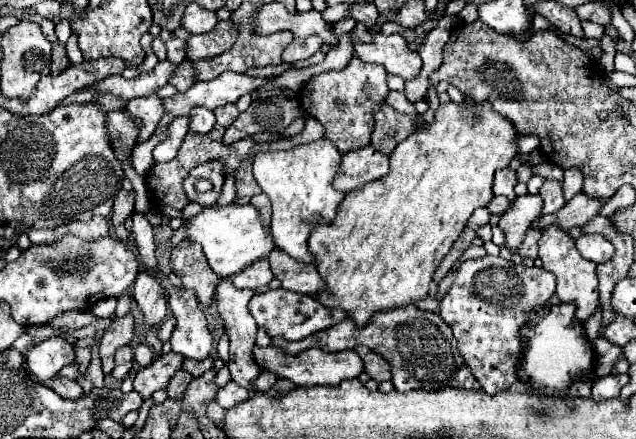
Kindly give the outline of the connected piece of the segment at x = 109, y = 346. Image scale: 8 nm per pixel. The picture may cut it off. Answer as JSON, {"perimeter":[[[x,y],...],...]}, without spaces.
{"perimeter":[[[128,312],[120,320],[116,320],[104,332],[104,336],[100,340],[100,358],[102,358],[102,370],[104,370],[104,374],[112,372],[112,368],[114,368],[114,352],[120,346],[130,344],[132,336],[134,336],[134,316],[132,316],[132,312]]]}

